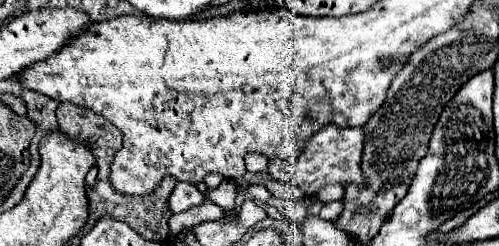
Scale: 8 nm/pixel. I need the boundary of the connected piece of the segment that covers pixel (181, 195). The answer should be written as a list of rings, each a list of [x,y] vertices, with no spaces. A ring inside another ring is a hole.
[[[179,182],[173,192],[169,194],[167,206],[171,212],[185,212],[193,206],[199,206],[205,200],[205,196],[189,182]]]

